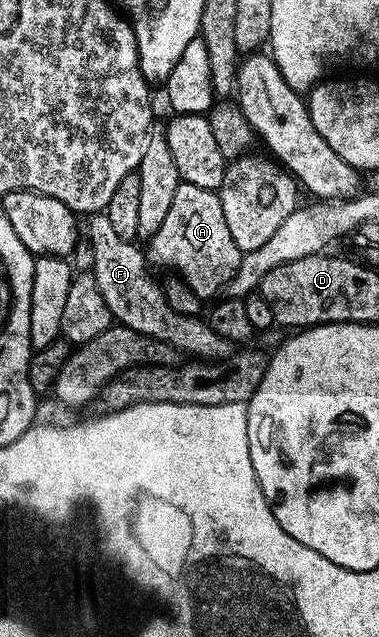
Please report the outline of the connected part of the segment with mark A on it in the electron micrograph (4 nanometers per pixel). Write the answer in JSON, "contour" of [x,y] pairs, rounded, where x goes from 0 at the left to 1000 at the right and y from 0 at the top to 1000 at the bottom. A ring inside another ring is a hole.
{"contour":[[[475,286],[456,322],[446,322],[435,347],[425,347],[425,359],[404,366],[383,388],[391,414],[454,419],[451,425],[533,473],[546,473],[554,463],[575,465],[596,452],[641,402],[604,366],[575,305],[488,286]]]}

